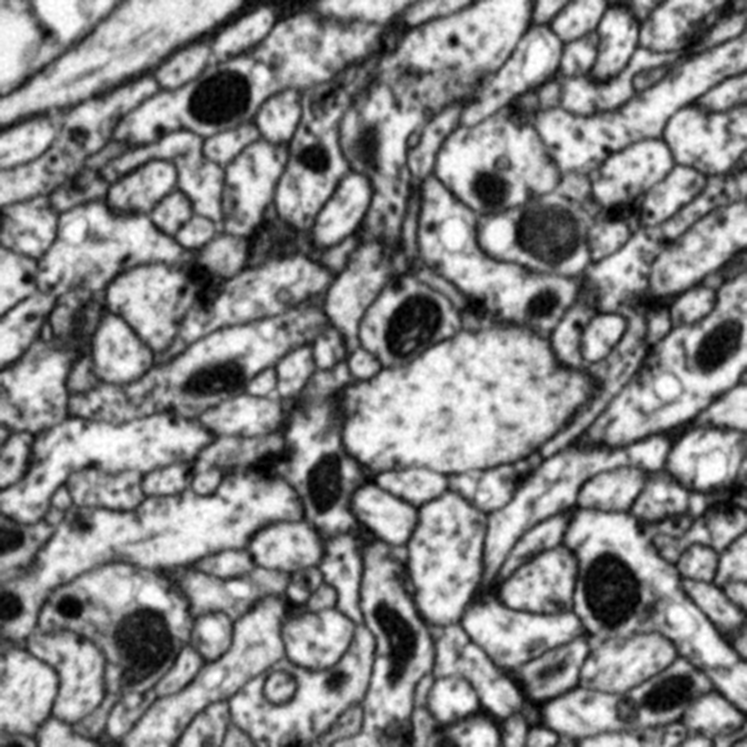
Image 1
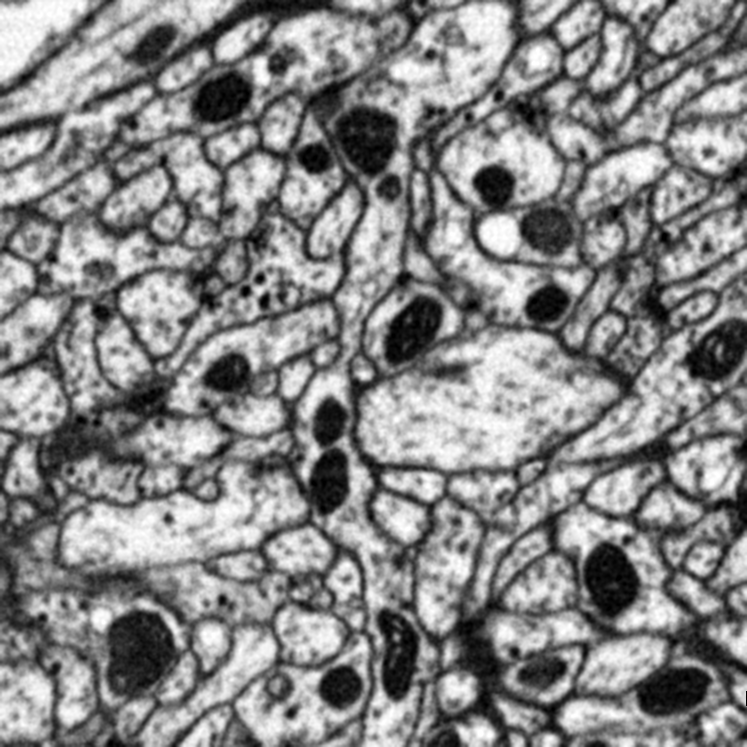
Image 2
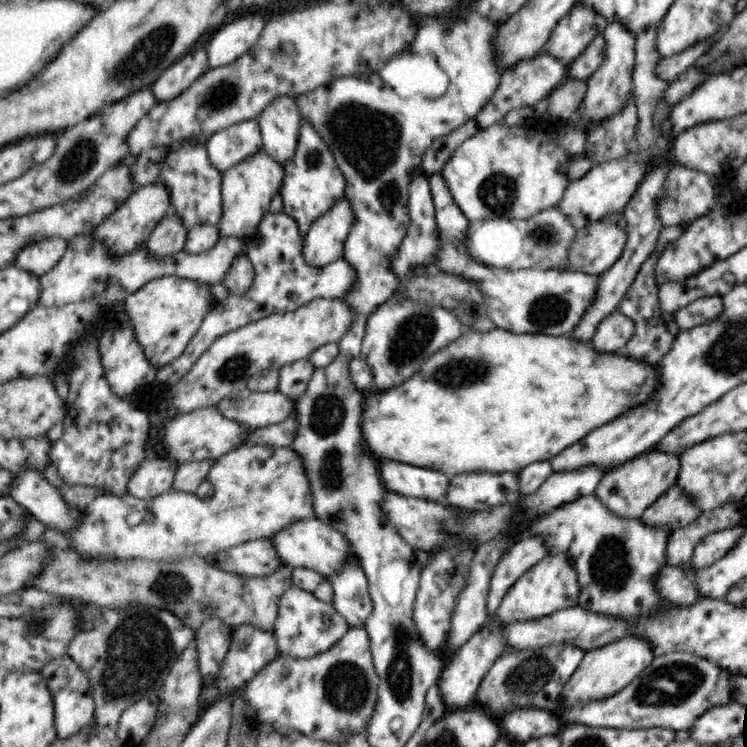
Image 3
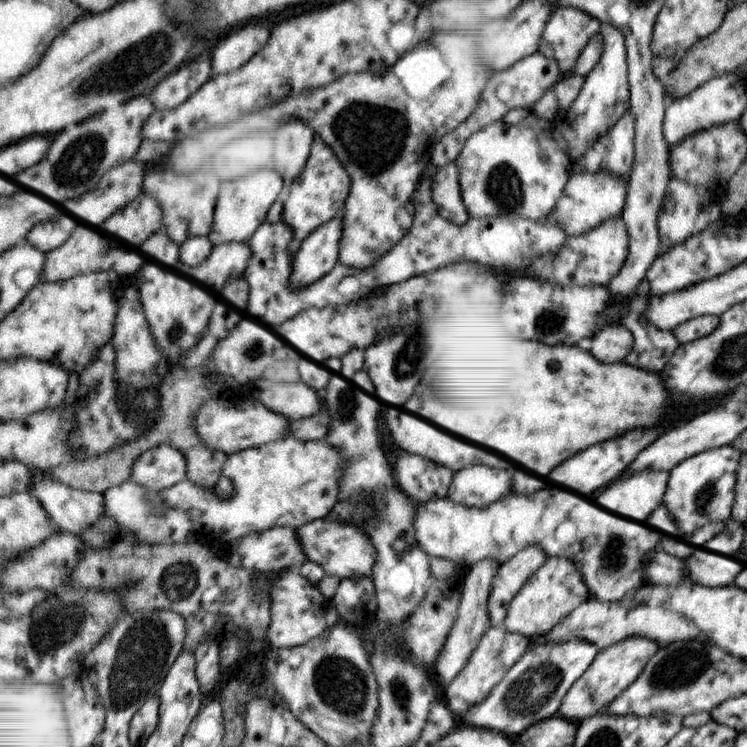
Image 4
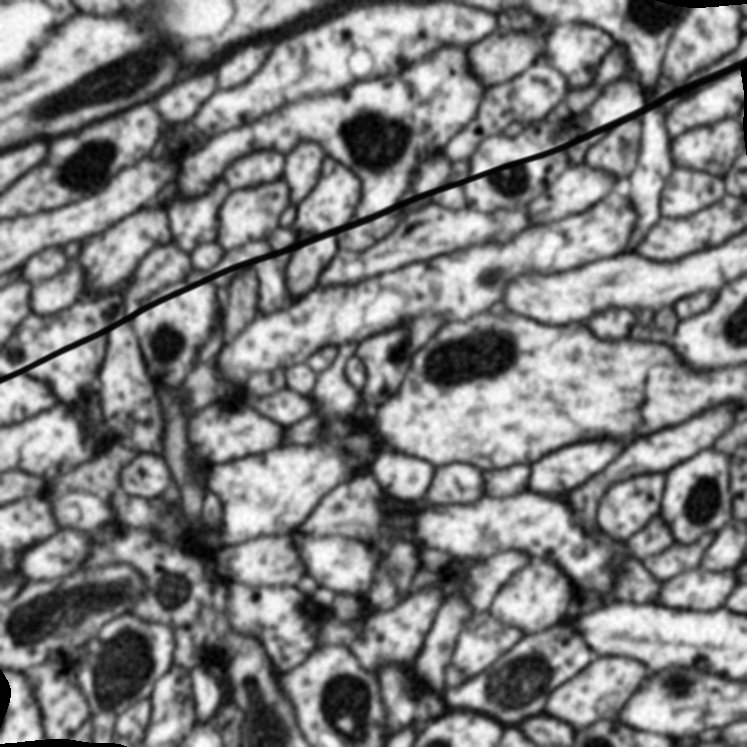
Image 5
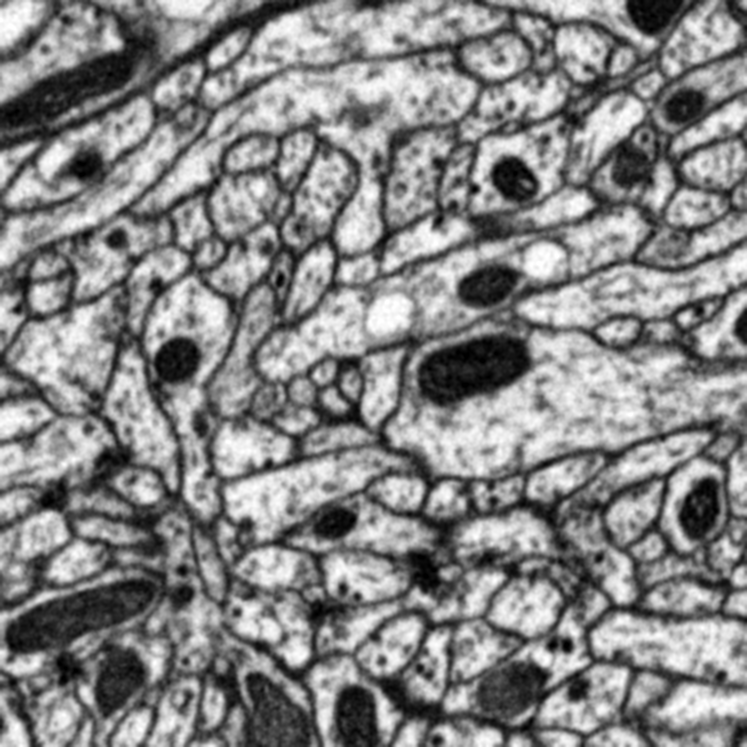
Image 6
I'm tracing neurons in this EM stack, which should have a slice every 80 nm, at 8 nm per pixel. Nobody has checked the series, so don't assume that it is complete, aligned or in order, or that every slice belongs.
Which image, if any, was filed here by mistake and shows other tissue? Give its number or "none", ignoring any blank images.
none

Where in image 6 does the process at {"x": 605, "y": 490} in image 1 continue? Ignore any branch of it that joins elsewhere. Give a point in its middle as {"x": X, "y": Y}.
{"x": 638, "y": 509}

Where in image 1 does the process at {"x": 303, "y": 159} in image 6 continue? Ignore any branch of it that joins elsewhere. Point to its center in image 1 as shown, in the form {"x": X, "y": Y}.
{"x": 279, "y": 119}

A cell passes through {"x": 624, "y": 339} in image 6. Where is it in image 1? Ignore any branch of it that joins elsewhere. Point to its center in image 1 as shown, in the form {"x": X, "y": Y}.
{"x": 604, "y": 331}

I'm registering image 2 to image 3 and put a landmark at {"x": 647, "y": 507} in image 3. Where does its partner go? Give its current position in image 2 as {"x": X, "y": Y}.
{"x": 638, "y": 516}

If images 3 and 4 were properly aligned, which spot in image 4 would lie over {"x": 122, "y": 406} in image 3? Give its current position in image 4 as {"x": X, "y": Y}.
{"x": 132, "y": 386}

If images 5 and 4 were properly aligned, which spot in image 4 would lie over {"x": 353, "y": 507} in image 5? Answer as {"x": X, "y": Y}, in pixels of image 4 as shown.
{"x": 370, "y": 505}

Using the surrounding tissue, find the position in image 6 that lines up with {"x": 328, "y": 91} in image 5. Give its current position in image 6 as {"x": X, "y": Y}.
{"x": 318, "y": 68}

